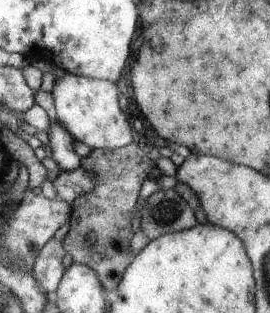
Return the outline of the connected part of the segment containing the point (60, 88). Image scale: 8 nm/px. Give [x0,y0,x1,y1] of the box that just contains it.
[51,71,133,150]

